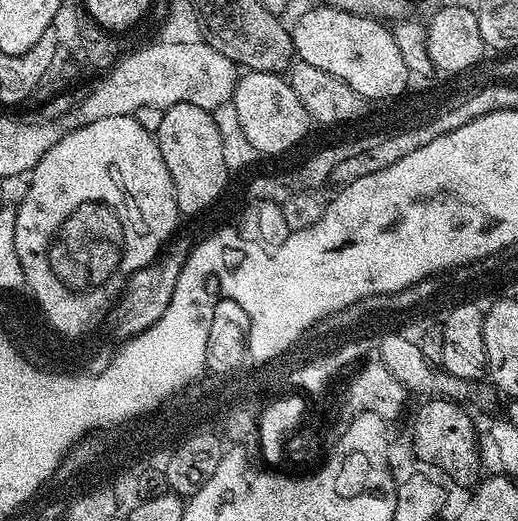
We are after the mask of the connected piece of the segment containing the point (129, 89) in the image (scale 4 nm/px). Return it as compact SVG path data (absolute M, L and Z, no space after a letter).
M157 40L155 45L148 45L145 49L136 49L132 54L121 56L120 60L99 78L96 90L75 106L77 126L89 125L98 119L111 117L130 117L136 114L138 107L158 107L165 110L174 103L194 103L194 107L202 107L209 111L216 111L219 105L224 105L236 96L238 67L226 55L218 55L214 47L204 44L203 40L191 44L171 44Z

